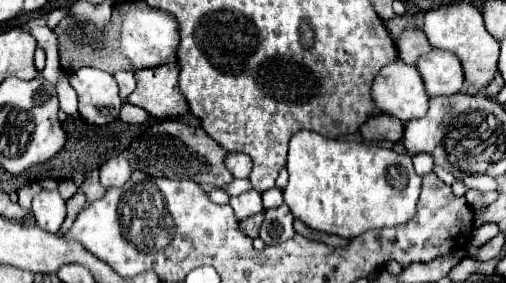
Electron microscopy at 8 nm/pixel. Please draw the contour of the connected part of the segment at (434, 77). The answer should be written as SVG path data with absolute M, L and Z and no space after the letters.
M431 49L429 53L421 55L417 69L425 81L429 97L455 95L461 91L465 81L461 61L443 49Z

